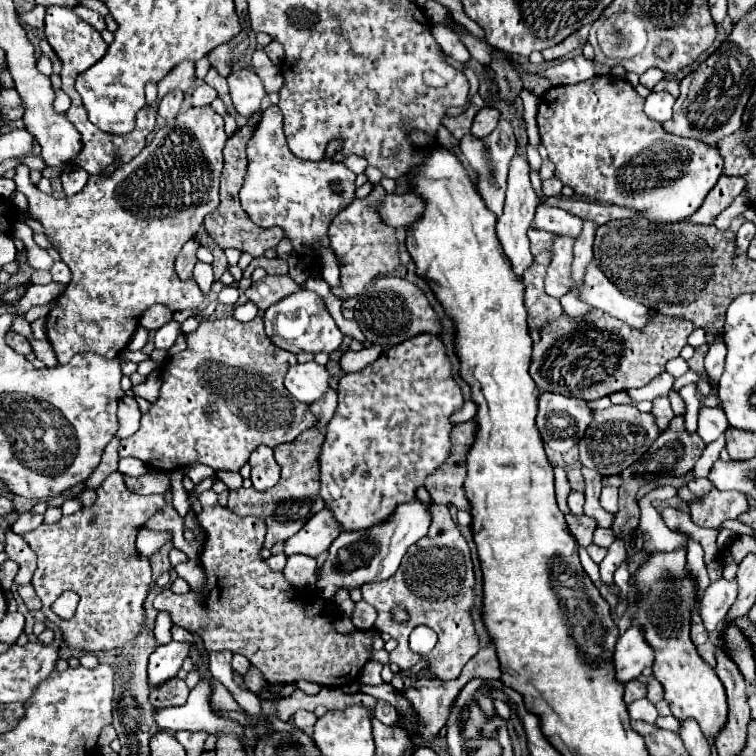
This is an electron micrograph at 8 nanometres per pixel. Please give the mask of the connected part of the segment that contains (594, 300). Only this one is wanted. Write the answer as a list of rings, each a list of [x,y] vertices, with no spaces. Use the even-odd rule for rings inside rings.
[[[593,264],[589,266],[589,270],[585,274],[579,294],[593,308],[599,308],[599,310],[623,320],[627,326],[631,326],[635,330],[643,330],[651,322],[651,314],[653,314],[651,308],[623,296],[607,280],[607,276]]]

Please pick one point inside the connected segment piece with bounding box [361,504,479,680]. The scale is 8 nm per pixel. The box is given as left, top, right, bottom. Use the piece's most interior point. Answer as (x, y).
(434, 583)

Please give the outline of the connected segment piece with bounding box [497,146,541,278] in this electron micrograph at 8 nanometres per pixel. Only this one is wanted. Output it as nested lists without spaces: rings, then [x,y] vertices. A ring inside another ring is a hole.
[[[517,148],[517,154],[513,156],[511,164],[509,164],[509,186],[507,186],[507,198],[505,198],[505,210],[503,216],[497,220],[497,238],[503,246],[503,252],[507,254],[507,258],[513,264],[513,270],[519,274],[523,274],[523,270],[533,262],[533,254],[529,250],[529,238],[527,238],[527,230],[533,224],[533,216],[537,210],[537,204],[541,202],[539,196],[533,192],[533,186],[529,182],[529,162],[527,162],[527,154],[523,152],[523,148]]]

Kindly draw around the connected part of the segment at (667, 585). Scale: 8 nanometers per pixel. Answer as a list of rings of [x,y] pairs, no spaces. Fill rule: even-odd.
[[[685,550],[653,554],[651,560],[633,576],[641,588],[641,602],[635,612],[637,624],[645,626],[645,638],[655,650],[653,676],[665,688],[665,700],[671,706],[671,714],[679,722],[689,718],[695,720],[707,738],[717,738],[729,716],[727,694],[715,670],[697,654],[689,638],[695,588],[689,572],[685,570]]]

